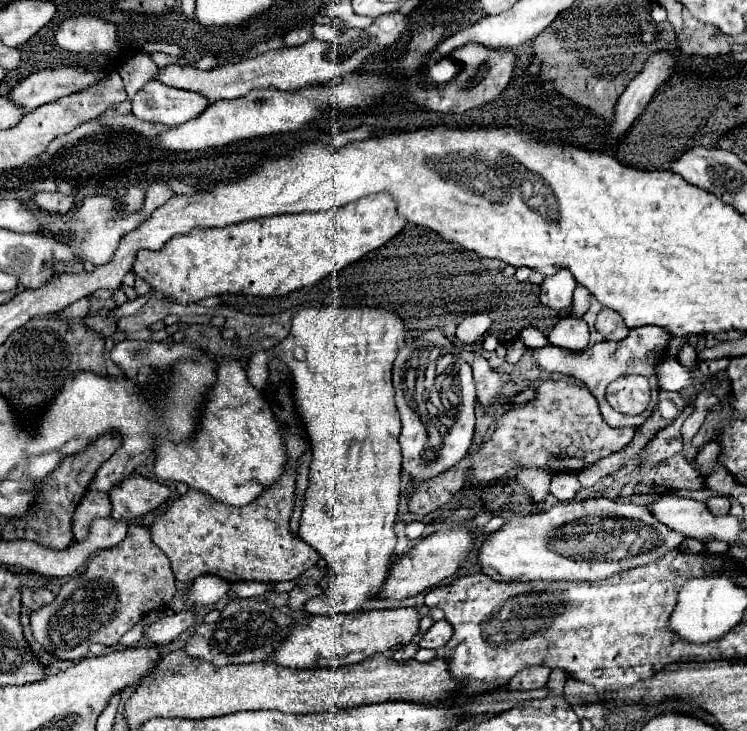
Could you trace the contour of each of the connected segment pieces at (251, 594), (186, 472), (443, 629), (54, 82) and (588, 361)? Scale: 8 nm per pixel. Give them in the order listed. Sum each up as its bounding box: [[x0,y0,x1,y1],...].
[[229,582,273,598],[155,358,287,506],[419,620,453,650],[7,68,103,114],[531,326,673,426]]

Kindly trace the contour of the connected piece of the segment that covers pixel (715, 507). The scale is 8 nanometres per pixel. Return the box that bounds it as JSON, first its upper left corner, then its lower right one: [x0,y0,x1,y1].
[705,496,731,514]

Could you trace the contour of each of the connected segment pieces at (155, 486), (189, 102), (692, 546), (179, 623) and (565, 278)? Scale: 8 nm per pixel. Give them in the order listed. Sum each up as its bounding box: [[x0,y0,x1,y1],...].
[[109,476,169,522],[131,80,211,126],[679,538,705,554],[143,610,195,646],[541,268,577,310]]

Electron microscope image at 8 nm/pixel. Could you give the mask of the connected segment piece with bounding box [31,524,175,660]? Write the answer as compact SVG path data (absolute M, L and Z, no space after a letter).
M131 524L127 538L119 546L115 546L111 550L101 550L89 562L87 570L81 576L77 576L77 582L73 582L73 578L71 578L67 584L63 584L61 592L57 594L57 598L51 604L47 604L31 614L33 638L37 644L41 644L43 650L51 652L59 660L81 660L89 654L89 646L93 642L117 644L119 638L127 630L131 630L147 612L169 604L173 594L175 594L175 578L173 578L167 556L153 544L149 528Z

